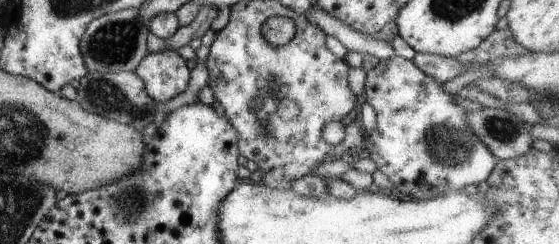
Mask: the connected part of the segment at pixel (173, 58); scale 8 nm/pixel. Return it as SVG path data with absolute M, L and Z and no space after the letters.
M177 51L149 52L135 69L144 81L148 95L159 106L180 95L189 86L191 71Z

